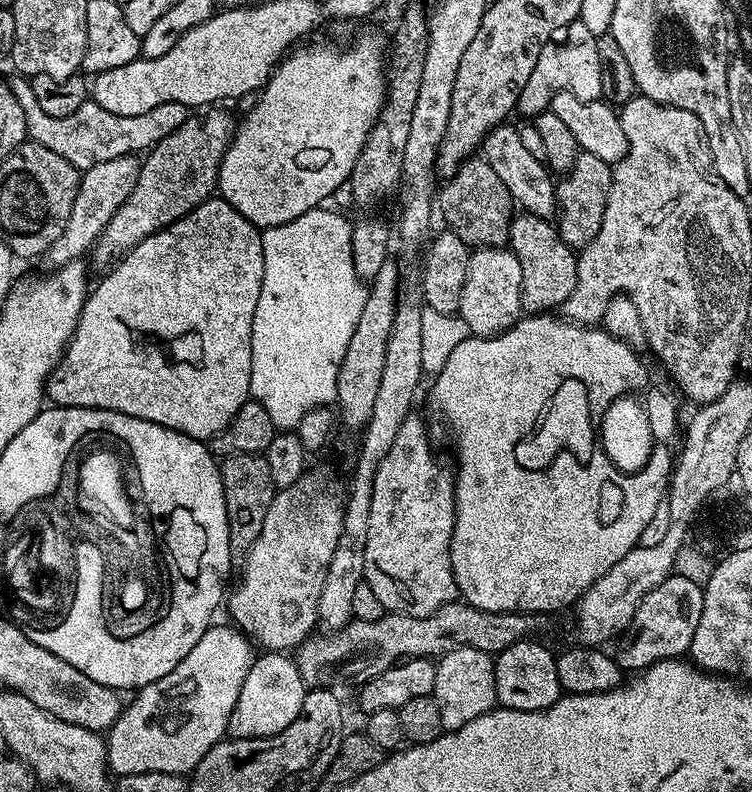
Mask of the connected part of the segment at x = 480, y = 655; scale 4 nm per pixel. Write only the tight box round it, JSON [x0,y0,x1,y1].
[433,647,496,731]

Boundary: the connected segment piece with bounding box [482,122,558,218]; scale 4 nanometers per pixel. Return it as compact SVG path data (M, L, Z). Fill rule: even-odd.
M505 122L499 124L482 145L482 158L490 166L494 166L498 178L502 178L502 183L506 185L506 190L512 195L513 201L520 204L525 213L530 216L541 218L552 218L557 215L558 205L556 203L556 184L554 176L546 167L545 161L533 158L526 150L525 144L520 137L519 127Z

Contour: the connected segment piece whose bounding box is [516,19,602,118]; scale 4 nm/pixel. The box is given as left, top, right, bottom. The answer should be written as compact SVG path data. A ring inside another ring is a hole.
M578 19L568 25L562 39L564 41L561 44L549 42L542 50L542 54L538 54L538 63L534 65L530 79L526 81L526 86L516 103L519 115L524 115L524 118L535 118L541 116L543 112L549 111L552 107L552 100L558 92L567 92L580 102L596 102L602 97L602 66L598 66L596 36L590 34L590 30L586 30L586 26L582 26L582 22Z

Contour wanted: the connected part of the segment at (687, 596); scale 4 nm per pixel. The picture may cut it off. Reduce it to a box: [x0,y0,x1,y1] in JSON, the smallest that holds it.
[618,574,703,670]

